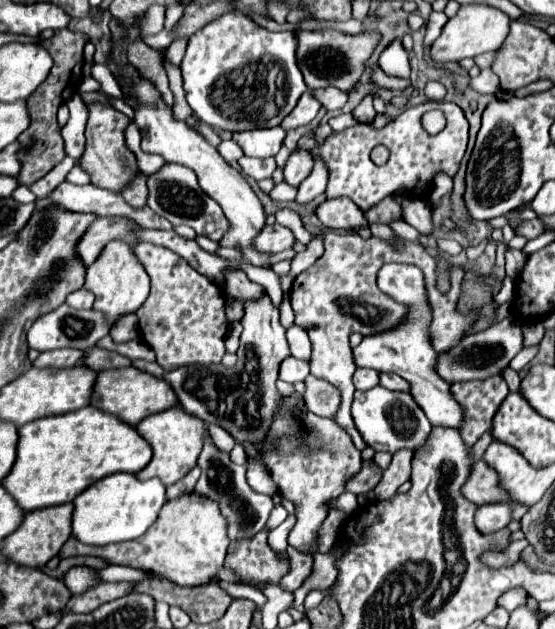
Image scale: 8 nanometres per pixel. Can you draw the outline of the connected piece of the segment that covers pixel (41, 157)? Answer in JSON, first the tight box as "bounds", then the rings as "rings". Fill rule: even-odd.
{"bounds":[17,28,87,184],"rings":[[[69,28],[55,30],[53,38],[37,42],[41,48],[45,48],[51,54],[53,68],[51,68],[49,76],[45,78],[45,82],[29,98],[27,110],[29,110],[29,120],[31,122],[29,122],[29,128],[25,132],[21,132],[19,138],[17,138],[17,144],[19,144],[17,158],[21,162],[21,172],[17,174],[17,182],[21,182],[21,184],[33,184],[41,176],[45,176],[53,166],[57,166],[65,156],[61,126],[57,124],[57,108],[59,108],[59,104],[63,104],[63,100],[69,100],[71,88],[77,88],[77,84],[81,84],[85,42],[87,42],[85,34],[73,32]]]}

